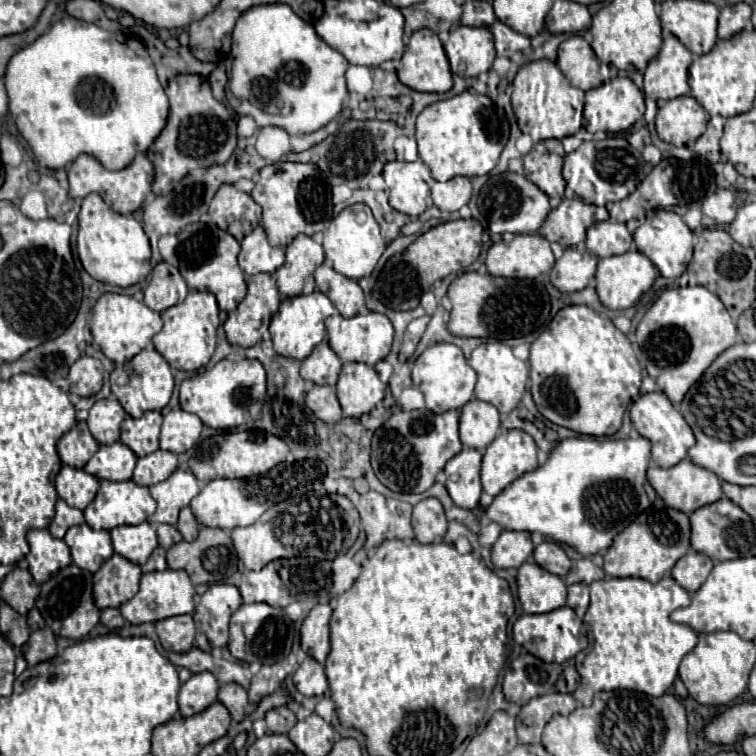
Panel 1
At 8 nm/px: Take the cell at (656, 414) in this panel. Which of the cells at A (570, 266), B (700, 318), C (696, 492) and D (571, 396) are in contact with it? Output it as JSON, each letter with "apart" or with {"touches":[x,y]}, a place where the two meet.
{"A":"apart","B":{"touches":[667,397]},"C":{"touches":[671,466]},"D":{"touches":[633,402]}}

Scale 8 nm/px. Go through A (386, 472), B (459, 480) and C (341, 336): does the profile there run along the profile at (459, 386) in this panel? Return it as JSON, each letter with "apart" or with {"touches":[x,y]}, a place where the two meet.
{"A":{"touches":[441,412]},"B":"apart","C":"apart"}

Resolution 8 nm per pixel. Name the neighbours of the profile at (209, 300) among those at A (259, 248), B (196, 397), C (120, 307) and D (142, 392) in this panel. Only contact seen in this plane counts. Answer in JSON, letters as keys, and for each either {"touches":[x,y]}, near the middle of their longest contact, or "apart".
{"A":"apart","B":{"touches":[202,368]},"C":{"touches":[159,330]},"D":{"touches":[163,357]}}

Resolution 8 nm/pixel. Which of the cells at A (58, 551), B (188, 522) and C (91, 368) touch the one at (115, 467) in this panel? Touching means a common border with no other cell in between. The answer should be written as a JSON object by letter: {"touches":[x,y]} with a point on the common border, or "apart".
{"A":"apart","B":"apart","C":"apart"}

